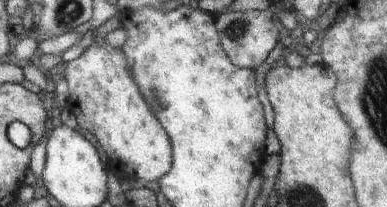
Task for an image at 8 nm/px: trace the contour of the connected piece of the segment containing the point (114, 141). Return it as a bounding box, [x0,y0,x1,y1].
[64,42,173,182]

